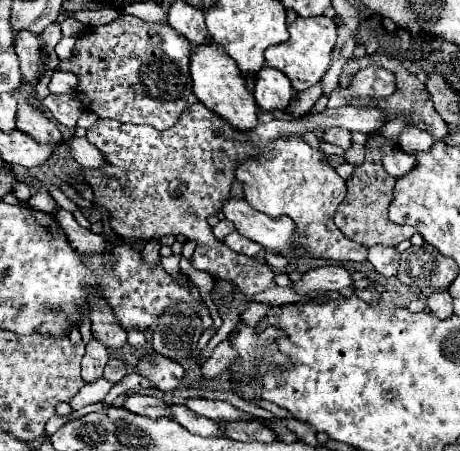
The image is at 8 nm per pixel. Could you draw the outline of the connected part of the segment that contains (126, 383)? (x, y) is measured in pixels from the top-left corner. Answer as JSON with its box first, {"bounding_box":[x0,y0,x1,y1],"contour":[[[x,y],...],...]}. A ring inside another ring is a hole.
{"bounding_box":[104,373,156,405],"contour":[[[138,373],[126,375],[120,383],[116,383],[116,385],[110,389],[110,393],[106,395],[104,403],[108,405],[108,403],[112,403],[118,395],[122,395],[122,393],[126,393],[126,391],[140,391],[140,389],[156,389],[156,387],[154,387],[146,377],[142,377],[142,375],[138,375]]]}

